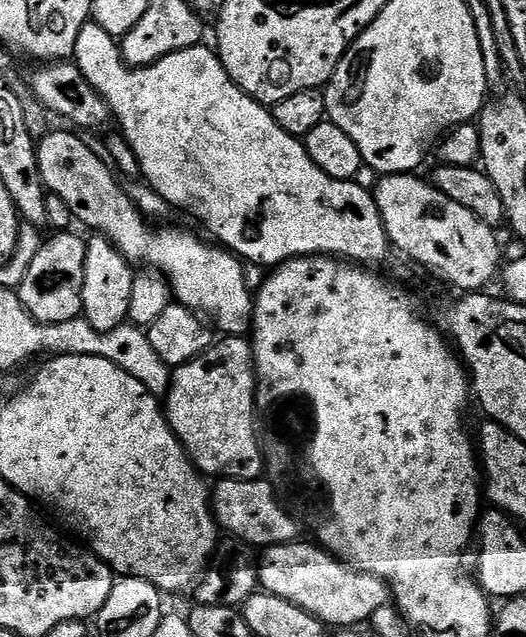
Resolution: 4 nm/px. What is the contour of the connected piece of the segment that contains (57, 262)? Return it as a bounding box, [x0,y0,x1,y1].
[16,232,87,324]

